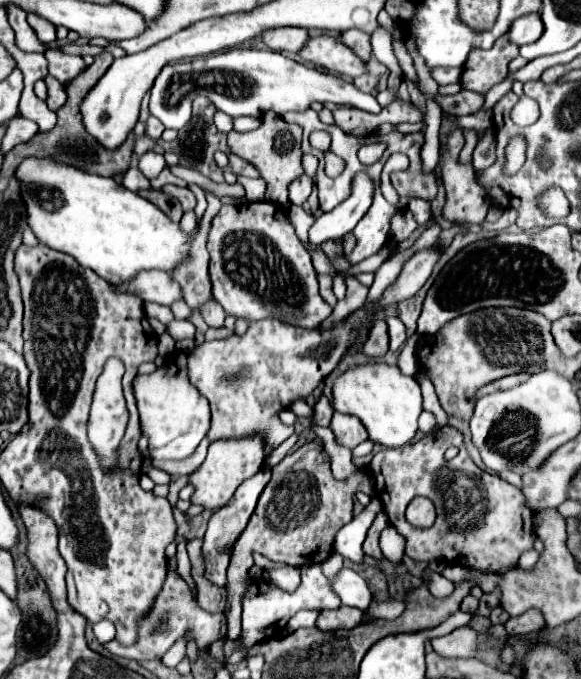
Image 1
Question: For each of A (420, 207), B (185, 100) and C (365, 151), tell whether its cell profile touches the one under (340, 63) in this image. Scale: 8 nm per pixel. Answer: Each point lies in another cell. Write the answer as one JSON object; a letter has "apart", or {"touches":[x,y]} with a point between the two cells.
{"A":"apart","B":{"touches":[323,70]},"C":"apart"}

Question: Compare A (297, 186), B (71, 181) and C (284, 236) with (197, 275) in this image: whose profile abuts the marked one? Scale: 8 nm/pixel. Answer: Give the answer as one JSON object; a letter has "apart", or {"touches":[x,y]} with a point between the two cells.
{"A":"apart","B":{"touches":[187,259]},"C":{"touches":[209,253]}}

